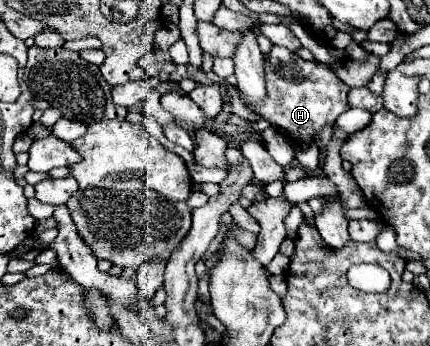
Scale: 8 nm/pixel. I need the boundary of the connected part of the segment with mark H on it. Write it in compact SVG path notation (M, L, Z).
M273 46L265 56L265 82L267 82L267 98L261 102L249 102L239 94L241 102L269 120L275 128L281 128L297 142L311 142L313 136L325 126L335 124L337 116L349 110L347 92L349 86L343 84L327 64L307 62L299 54L289 52L287 48Z

